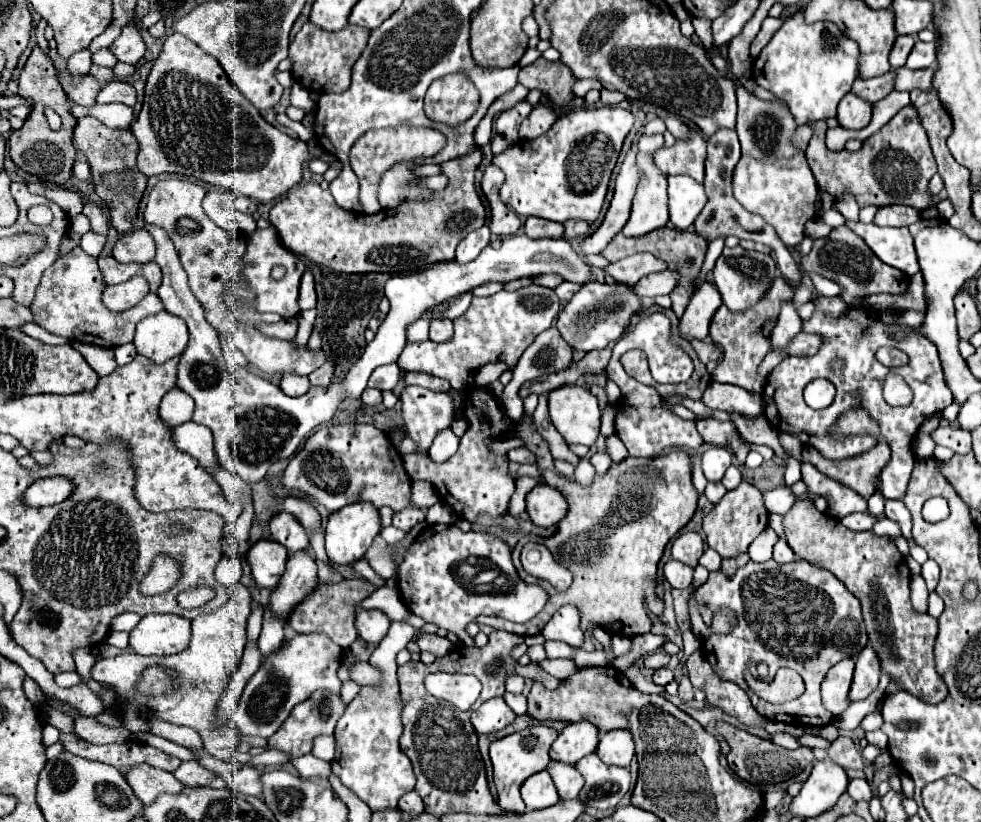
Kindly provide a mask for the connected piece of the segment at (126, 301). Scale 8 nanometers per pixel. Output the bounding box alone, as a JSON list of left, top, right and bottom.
[102,274,148,312]

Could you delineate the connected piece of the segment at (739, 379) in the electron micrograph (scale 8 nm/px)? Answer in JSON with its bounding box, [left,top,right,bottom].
[710,278,794,394]

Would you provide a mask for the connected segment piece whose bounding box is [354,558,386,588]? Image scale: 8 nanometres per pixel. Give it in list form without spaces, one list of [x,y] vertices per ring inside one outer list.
[[[360,558],[360,560],[354,564],[354,570],[356,570],[362,578],[366,578],[370,584],[374,584],[376,588],[380,588],[380,586],[386,584],[386,582],[384,582],[384,580],[370,568],[370,564],[368,564],[364,558]]]

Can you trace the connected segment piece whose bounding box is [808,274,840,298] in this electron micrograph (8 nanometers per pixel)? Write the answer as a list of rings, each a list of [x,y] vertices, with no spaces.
[[[810,274],[808,276],[810,280],[812,280],[812,284],[814,284],[814,288],[816,288],[816,292],[820,294],[820,296],[838,296],[838,286],[832,282],[832,280],[828,280],[828,278],[824,278],[824,276],[818,276],[818,274]]]

